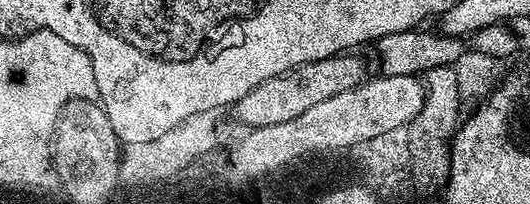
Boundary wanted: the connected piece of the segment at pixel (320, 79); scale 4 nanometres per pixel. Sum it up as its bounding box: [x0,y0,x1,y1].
[232,51,367,129]

